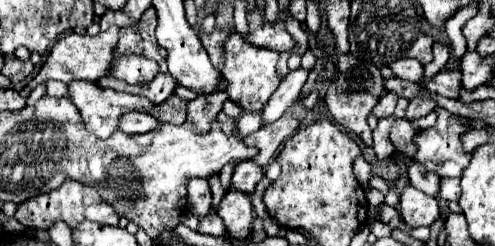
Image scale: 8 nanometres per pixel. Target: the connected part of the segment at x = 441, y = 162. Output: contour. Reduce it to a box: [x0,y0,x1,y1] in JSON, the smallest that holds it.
[414,108,470,176]

